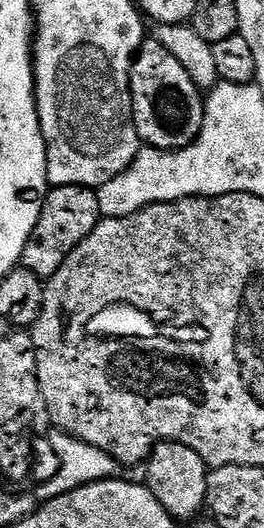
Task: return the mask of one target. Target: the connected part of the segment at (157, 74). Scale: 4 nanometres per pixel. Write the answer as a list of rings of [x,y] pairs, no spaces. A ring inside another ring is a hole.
[[[154,39],[144,40],[131,63],[131,102],[140,142],[153,149],[184,149],[199,137],[203,126],[204,94],[189,79],[189,71]]]

